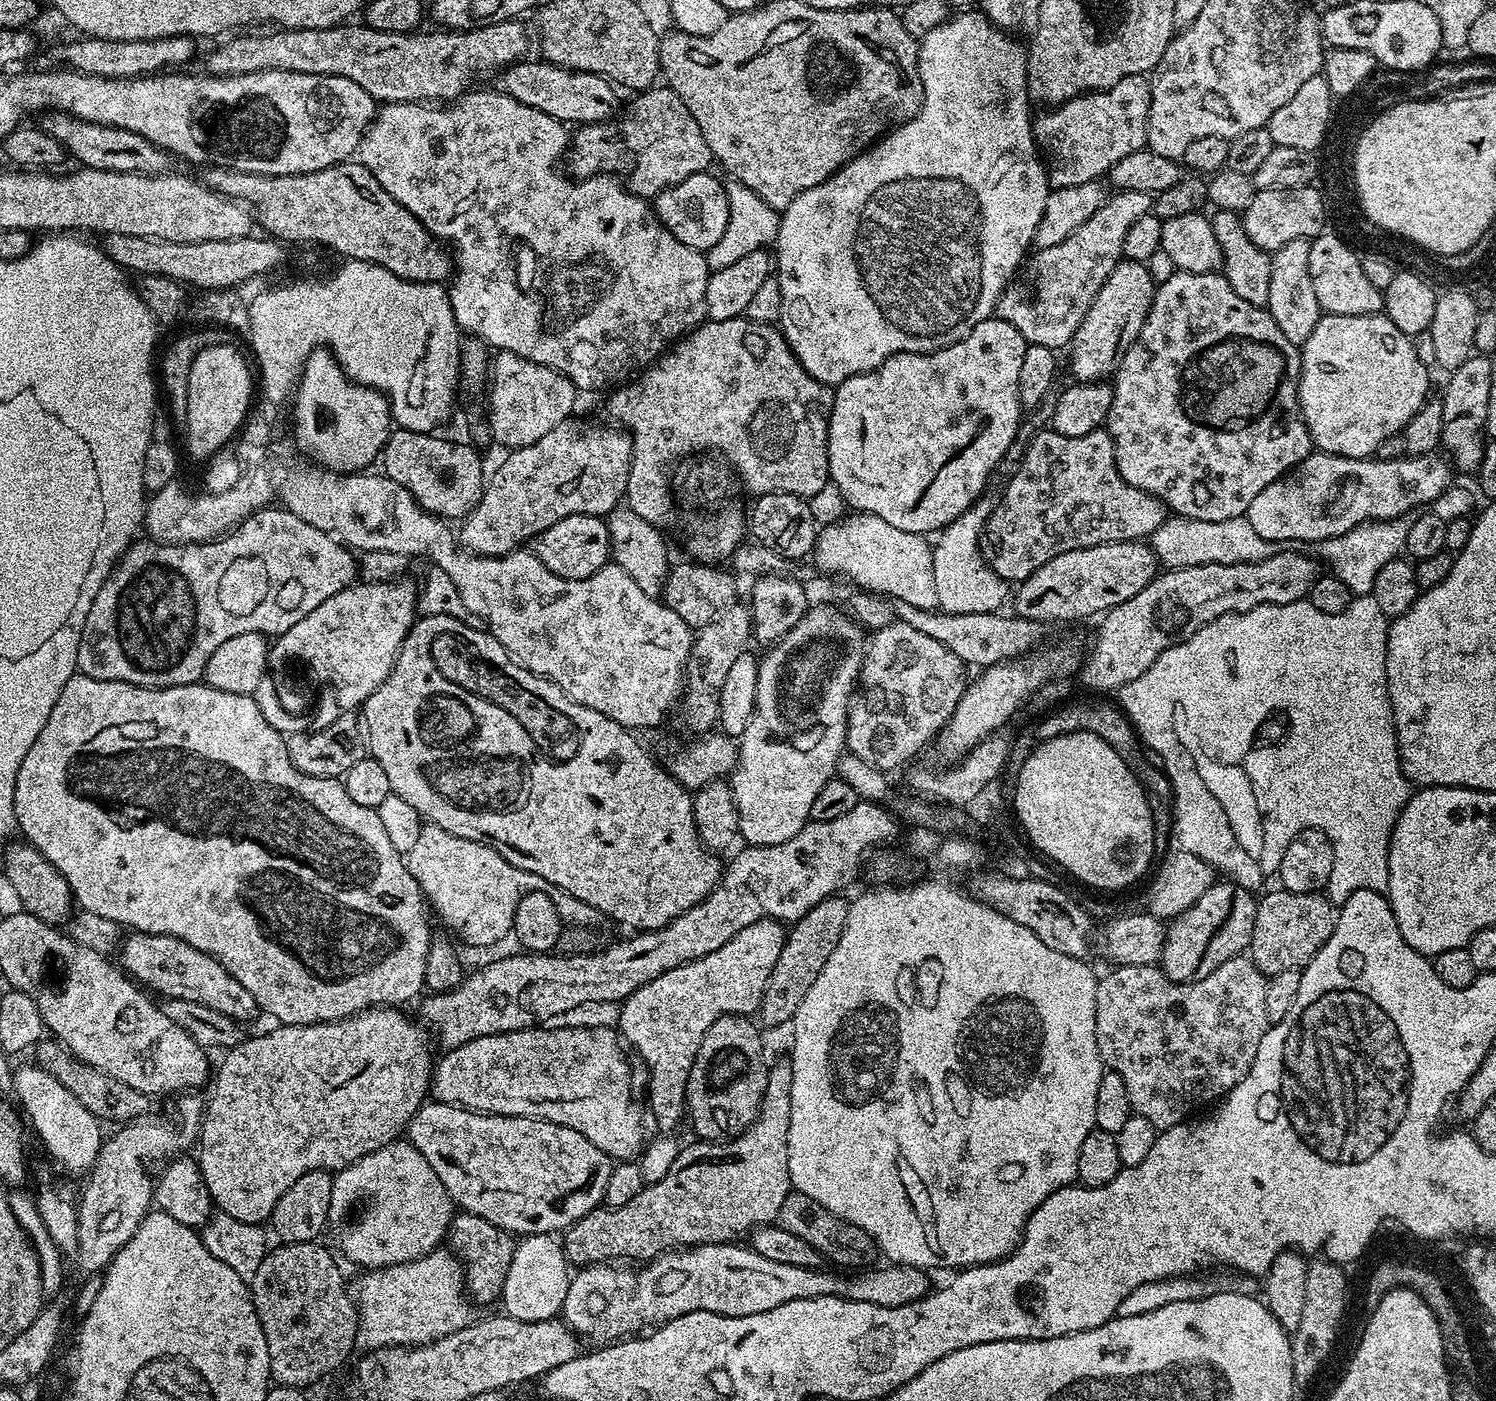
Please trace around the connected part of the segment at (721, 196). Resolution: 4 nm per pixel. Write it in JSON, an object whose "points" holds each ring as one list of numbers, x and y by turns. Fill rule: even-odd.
{"points":[[711,171,695,172,690,174,682,182,671,184,669,188,664,188,657,192,654,197,654,211,660,222,666,226,666,230,670,230,670,234,674,234,674,238,678,238,678,242,686,242,686,246,707,250,714,246,714,242,718,242,718,238,722,238,723,231,726,230,726,222,730,218,730,210,728,209,728,190,716,176,712,176]]}

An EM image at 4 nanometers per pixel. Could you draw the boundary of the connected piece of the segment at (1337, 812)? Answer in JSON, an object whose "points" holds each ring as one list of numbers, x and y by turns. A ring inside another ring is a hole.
{"points":[[1357,595,1346,606,1346,610,1342,610,1338,614,1322,614,1322,610,1314,610,1314,606,1308,603,1307,599,1295,600,1289,604,1259,604,1257,608,1251,608,1245,612,1234,612,1226,616,1220,616,1218,619,1210,622,1206,626,1202,626,1192,636,1184,636,1179,642,1171,644,1155,662,1148,667,1138,678,1134,678,1132,682,1124,685,1119,689,1118,699,1119,707,1125,716,1132,722,1133,728,1136,730,1137,736,1149,749,1150,747,1156,751,1155,759,1162,765,1164,773,1168,775,1168,781,1172,783,1172,818,1174,821,1174,840,1182,850,1186,850,1190,854,1198,854,1198,858,1202,858,1208,864,1216,869,1217,873,1224,872,1229,881,1234,884,1240,884,1243,888,1256,890,1256,887,1263,882,1267,876,1275,877,1280,871,1280,863,1282,862,1282,854,1286,854,1286,846,1290,846,1290,842,1302,830,1307,828,1316,828,1322,834,1326,834,1326,838,1332,843,1332,870,1337,877,1344,876,1345,893,1353,892,1359,888,1375,888,1377,890,1387,889,1388,886,1388,842,1392,837,1392,830,1396,825,1398,814,1404,808,1404,803,1408,797,1412,795,1414,788,1407,776,1400,771,1400,751,1396,746,1396,724,1392,721,1392,703,1388,697,1388,626,1390,620,1385,616,1382,606,1378,606,1378,602,1374,602,1374,598,1369,595]]}

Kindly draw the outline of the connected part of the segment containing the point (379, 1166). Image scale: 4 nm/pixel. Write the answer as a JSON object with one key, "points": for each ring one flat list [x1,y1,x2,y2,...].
{"points":[[407,1142,384,1144,333,1175,329,1221,346,1219,348,1211,364,1195,368,1195,368,1205,360,1220,354,1221,340,1236,345,1258,361,1264,364,1270,425,1256,439,1245,436,1244,439,1240,441,1243,445,1239,446,1229,452,1223,454,1205,446,1186,434,1174,434,1166]]}

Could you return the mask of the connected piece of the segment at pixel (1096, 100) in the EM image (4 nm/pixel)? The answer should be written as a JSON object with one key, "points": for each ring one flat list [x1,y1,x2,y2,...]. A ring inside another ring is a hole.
{"points":[[1127,76,1114,86,1097,92,1085,92,1062,104,1057,104,1045,116,1036,116,1032,121,1032,136,1046,165,1048,187,1065,188,1099,181,1126,154,1134,154,1148,143,1148,111,1150,110,1151,83,1144,76]]}

